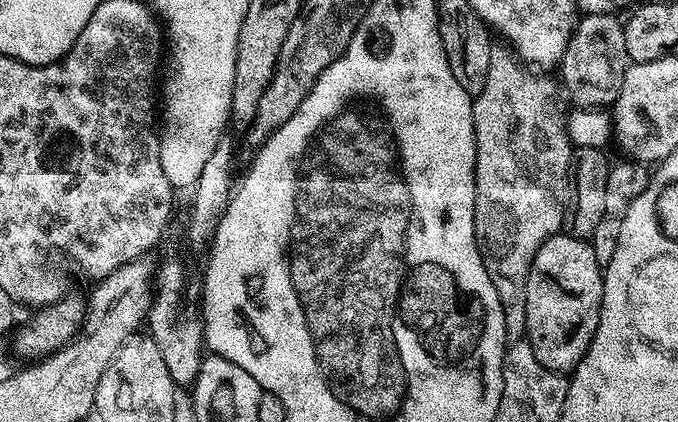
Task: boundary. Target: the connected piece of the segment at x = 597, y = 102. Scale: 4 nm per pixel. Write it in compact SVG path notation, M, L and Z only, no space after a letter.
M584 14L579 17L568 49L560 59L558 73L577 109L608 110L615 105L622 90L629 63L623 23L615 15Z

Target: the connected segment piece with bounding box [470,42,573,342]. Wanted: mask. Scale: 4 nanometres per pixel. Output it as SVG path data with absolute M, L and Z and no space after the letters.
M496 42L493 43L492 49L490 50L490 70L488 71L488 77L486 78L486 82L482 86L482 90L475 96L475 98L471 101L470 104L470 133L472 132L471 139L474 141L474 167L476 169L476 201L474 202L474 230L476 231L476 244L480 248L480 253L482 254L482 262L486 266L486 274L490 274L490 282L494 282L494 290L498 290L498 302L502 302L502 318L504 319L504 325L506 326L506 337L509 341L515 342L518 340L525 339L528 327L526 326L526 282L528 281L528 275L530 274L530 266L532 265L532 259L534 258L534 254L538 254L538 250L548 239L552 236L557 235L563 229L564 226L564 213L566 211L565 205L562 203L562 196L560 200L559 192L560 187L565 187L566 181L569 179L568 167L570 166L570 162L572 161L572 141L568 139L568 133L565 131L565 125L563 123L556 121L556 116L551 112L550 109L547 108L548 100L544 97L544 88L539 84L538 81L535 80L534 77L531 76L533 73L529 71L527 67L518 59L515 52L512 51L511 48L505 46L503 43Z

